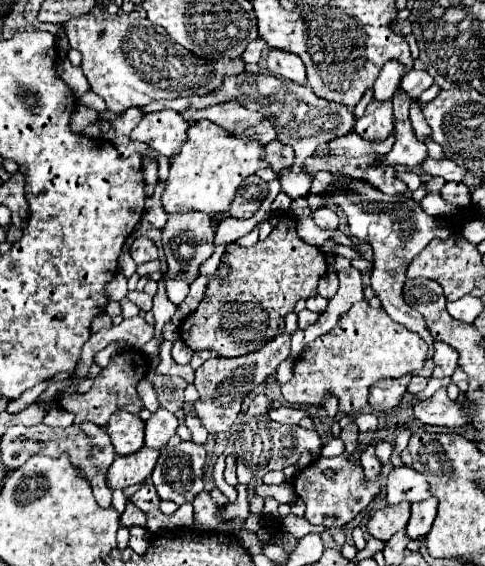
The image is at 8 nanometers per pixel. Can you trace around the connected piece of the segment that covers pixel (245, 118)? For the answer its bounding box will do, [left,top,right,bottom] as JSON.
[181,103,277,145]

